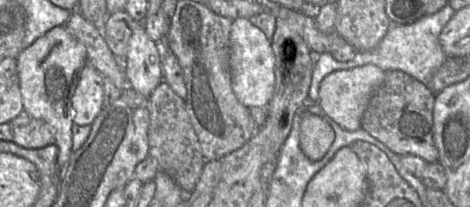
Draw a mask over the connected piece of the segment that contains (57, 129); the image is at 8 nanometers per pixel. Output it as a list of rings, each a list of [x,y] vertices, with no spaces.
[[[64,25],[53,27],[30,46],[22,49],[16,58],[23,110],[51,127],[55,138],[54,144],[58,148],[57,166],[60,179],[72,153],[71,98],[78,84],[81,70],[86,63],[85,46],[72,36]]]

